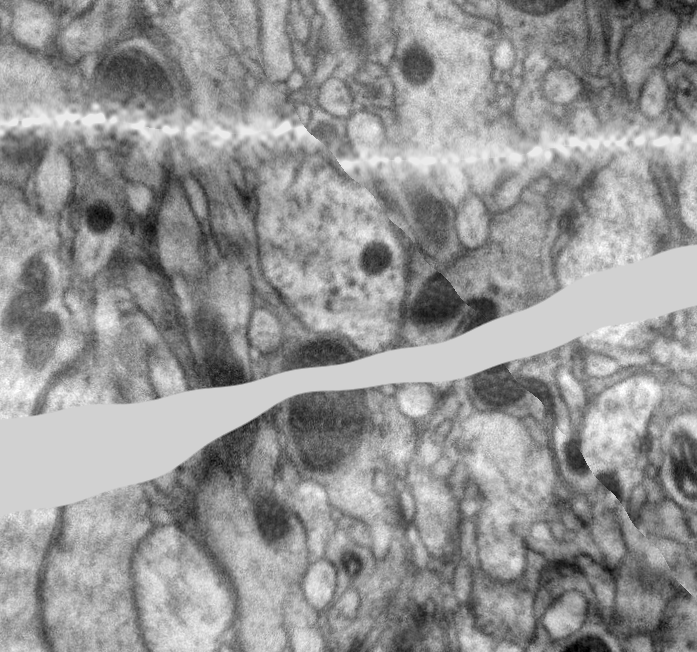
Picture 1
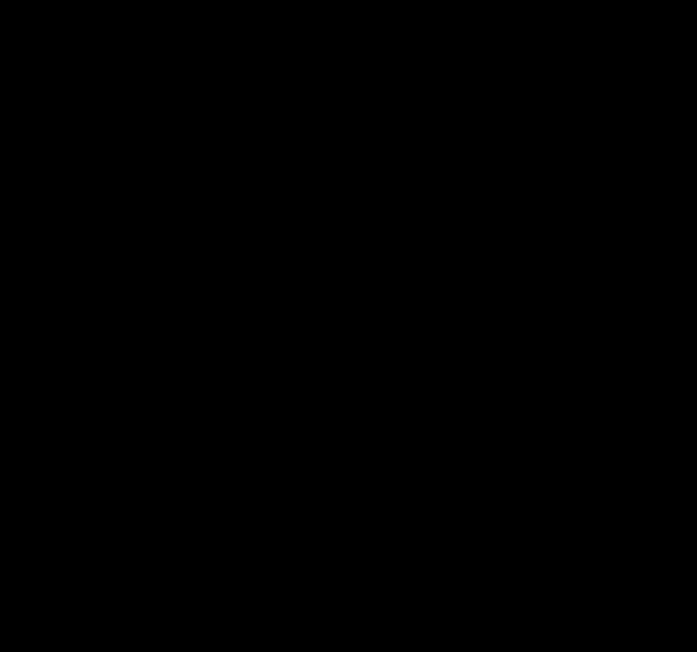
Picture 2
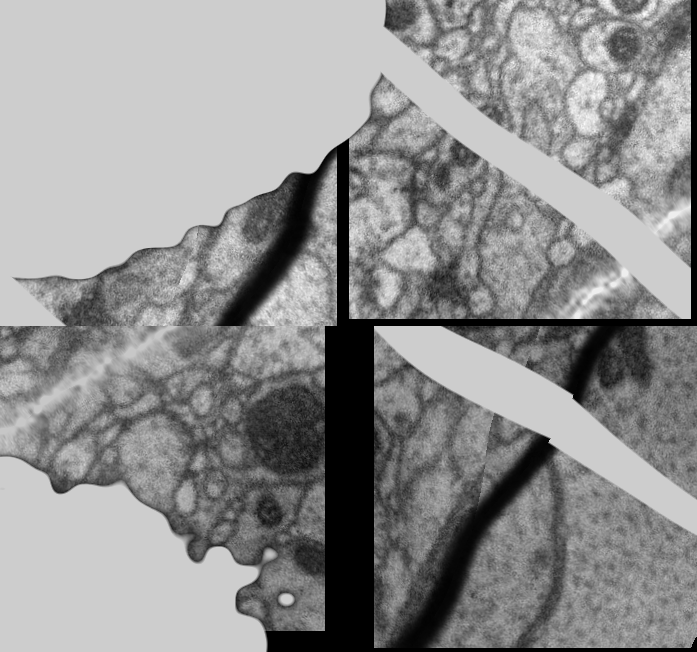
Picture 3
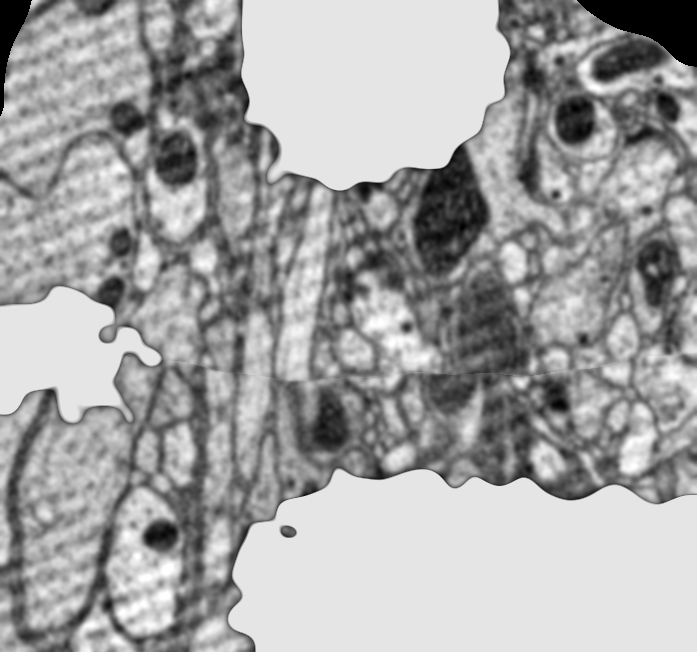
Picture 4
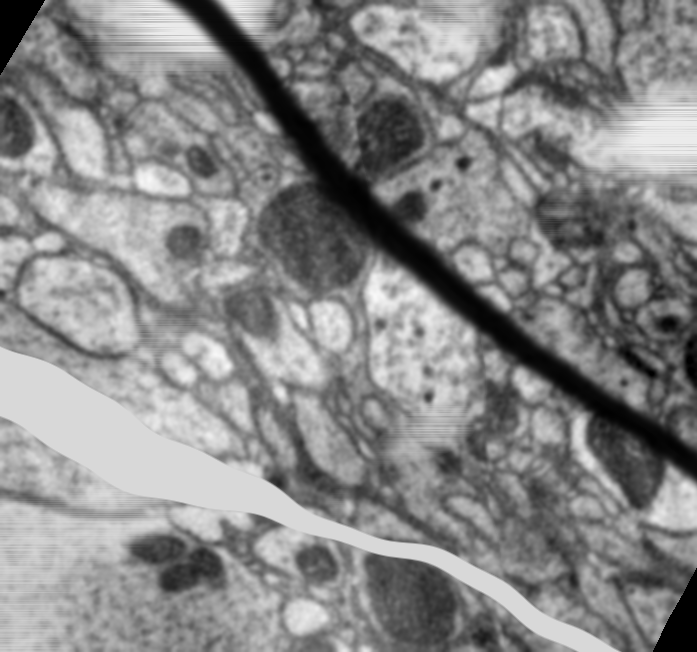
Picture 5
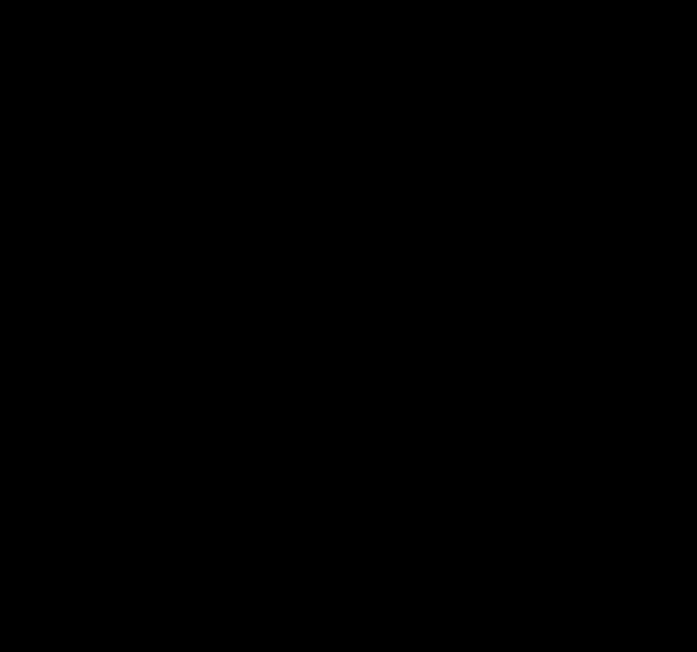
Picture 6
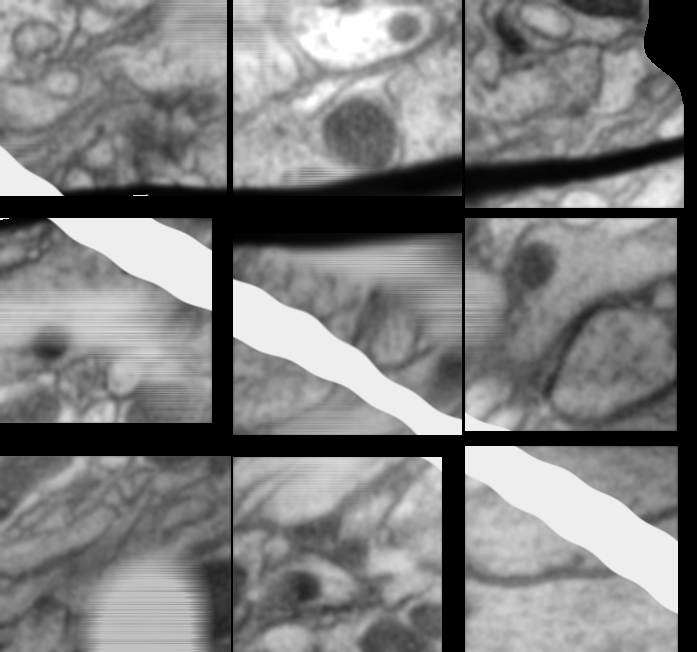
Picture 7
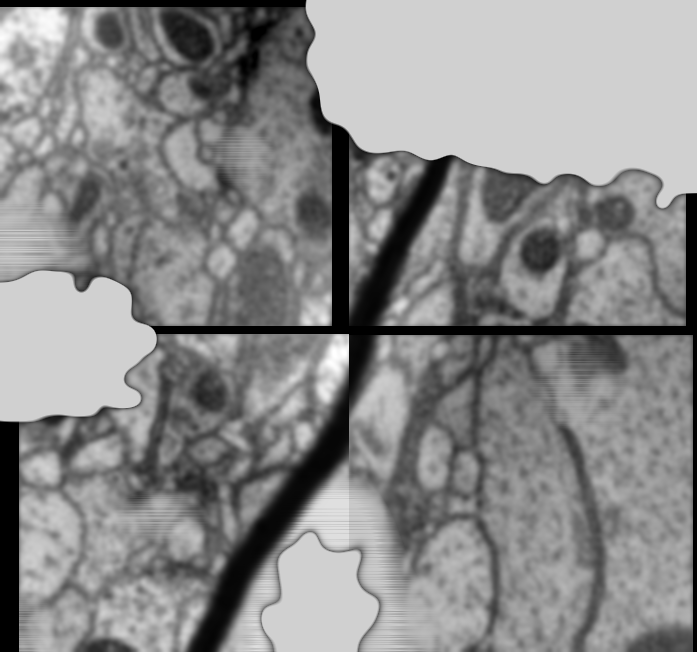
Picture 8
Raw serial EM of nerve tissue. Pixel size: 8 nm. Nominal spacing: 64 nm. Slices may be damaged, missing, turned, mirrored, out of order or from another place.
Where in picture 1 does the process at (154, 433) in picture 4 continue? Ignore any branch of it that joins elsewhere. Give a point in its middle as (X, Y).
(135, 388)

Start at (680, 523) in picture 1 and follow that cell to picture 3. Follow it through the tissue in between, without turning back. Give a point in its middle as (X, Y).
(12, 379)

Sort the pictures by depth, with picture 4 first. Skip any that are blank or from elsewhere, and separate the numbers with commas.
4, 3, 8, 5, 7, 1

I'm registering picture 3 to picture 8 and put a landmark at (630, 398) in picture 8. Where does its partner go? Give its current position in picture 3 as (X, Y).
(648, 418)

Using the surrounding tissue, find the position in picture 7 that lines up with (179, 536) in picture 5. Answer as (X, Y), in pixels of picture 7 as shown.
(417, 603)

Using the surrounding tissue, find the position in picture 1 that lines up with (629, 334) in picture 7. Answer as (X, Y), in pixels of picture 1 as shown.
(207, 621)

